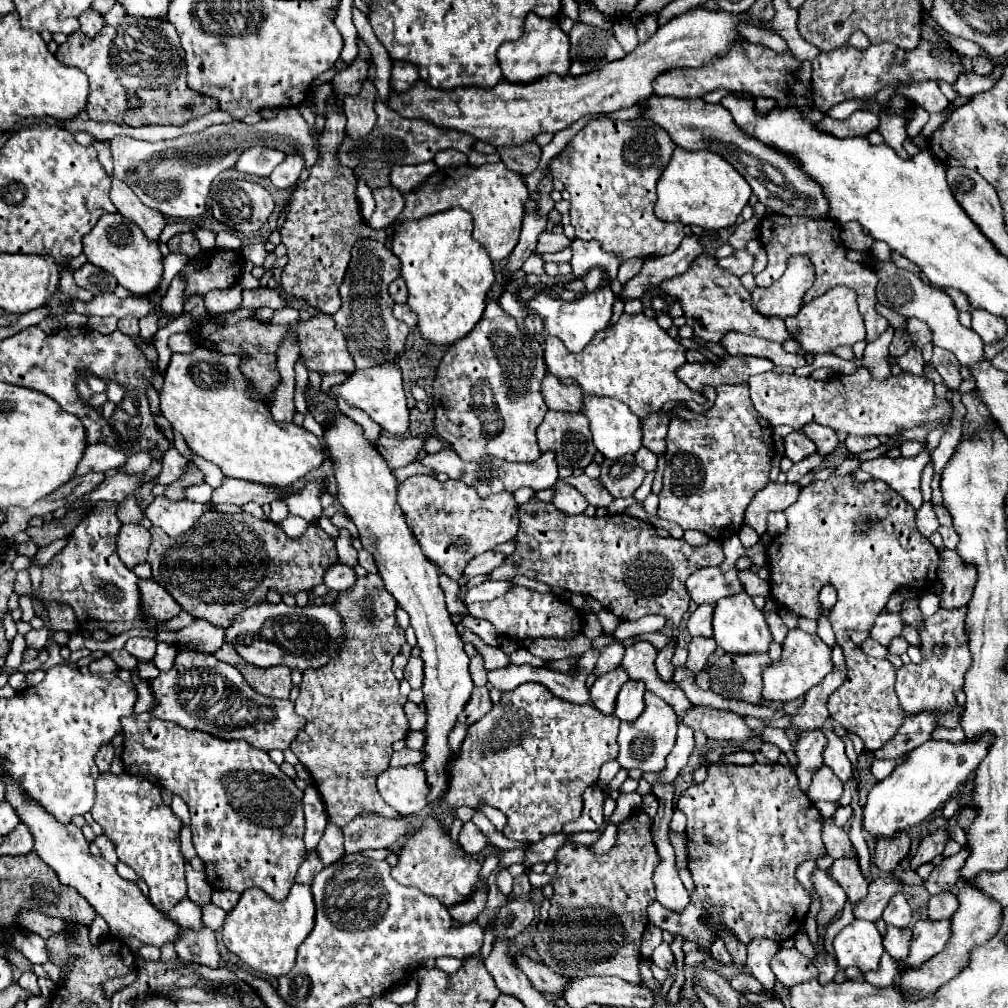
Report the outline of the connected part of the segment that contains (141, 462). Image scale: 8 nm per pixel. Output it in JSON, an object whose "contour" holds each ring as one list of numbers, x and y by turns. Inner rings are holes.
{"contour":[[138,452,138,454,132,454,122,466,120,470,126,472,126,474,140,474,144,470,148,470,148,466,152,464,152,458,148,452]]}

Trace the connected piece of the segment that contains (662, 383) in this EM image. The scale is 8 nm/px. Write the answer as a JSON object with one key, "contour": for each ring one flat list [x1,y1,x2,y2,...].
{"contour":[[622,314,614,326,596,334,592,342,576,354,572,354,558,338,544,340,544,360,548,360,546,366,550,374,558,380,576,380,584,394,616,398,628,404,632,414,638,418,658,412,666,402,706,402,700,392,690,390,676,376,676,368,686,362,684,352,684,346,672,340,668,332,656,324,656,318,648,318,644,314]]}

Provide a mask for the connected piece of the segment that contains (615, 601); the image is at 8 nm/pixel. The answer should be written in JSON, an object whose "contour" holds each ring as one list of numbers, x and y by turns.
{"contour":[[530,500,526,504,520,506,520,530,518,530,518,536,514,538,516,542,516,550,504,558,504,562,494,568,490,574,488,574,488,580,510,580,514,576,526,576,526,578,532,578,532,580,540,580,548,586,560,586,562,590,570,590,570,592,576,592,576,594,582,594,582,596,592,596,594,600,598,600,606,610,610,610,612,614,616,614,620,620,638,620,646,614,660,614,668,620,672,620,674,624,680,624,682,622,682,614,688,610,689,600,691,600,689,594,687,593,686,578,696,572,698,568,706,568,706,566,720,566,724,562,724,552,722,552,722,546,714,540,710,540,706,546,698,546,698,548,690,548,690,544,680,538,660,538,656,534,656,528,644,520,638,520,638,518,632,518,632,516,626,516,626,514,606,514,604,518,598,518,598,516,586,516,586,514,578,514,578,516,566,516,564,512,560,512,552,502,540,502,540,500]]}

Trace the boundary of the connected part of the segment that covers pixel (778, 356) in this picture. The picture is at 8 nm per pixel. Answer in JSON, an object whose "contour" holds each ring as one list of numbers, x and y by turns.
{"contour":[[740,332,724,334,724,338,720,340,720,346,730,356,762,356,762,358,772,360,776,366,798,368,798,366,806,364,802,354,788,354,788,352,784,352,782,344,768,342,766,338,748,336,748,334,740,334]]}

